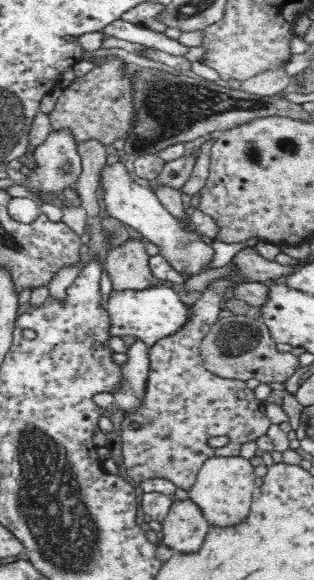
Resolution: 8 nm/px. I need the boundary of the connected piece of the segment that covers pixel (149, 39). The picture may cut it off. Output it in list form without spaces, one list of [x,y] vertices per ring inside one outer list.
[[[121,19],[111,22],[103,27],[103,32],[126,40],[127,42],[136,42],[142,44],[149,49],[155,49],[171,55],[184,55],[187,52],[187,47],[179,43],[177,40],[168,38],[165,33],[151,31],[139,24],[123,21]]]

